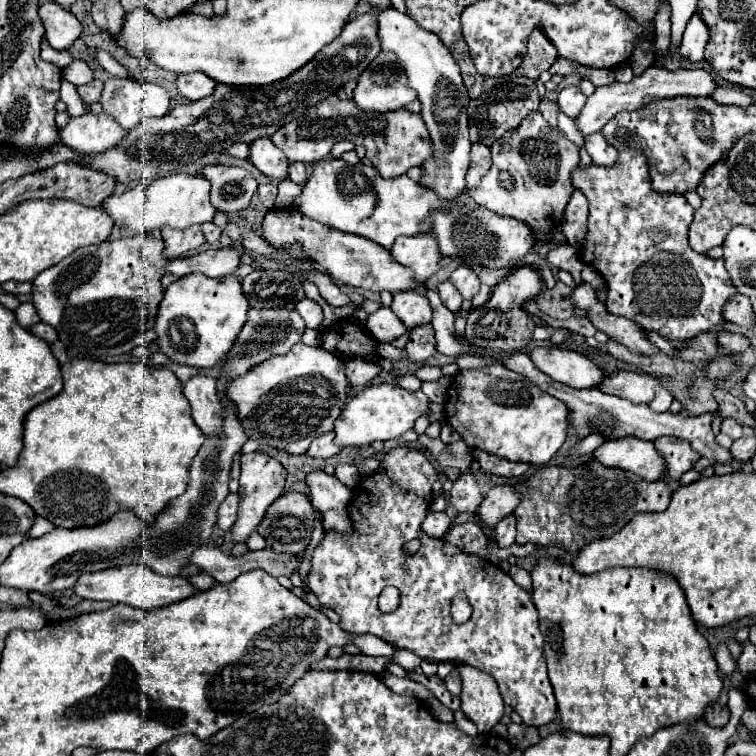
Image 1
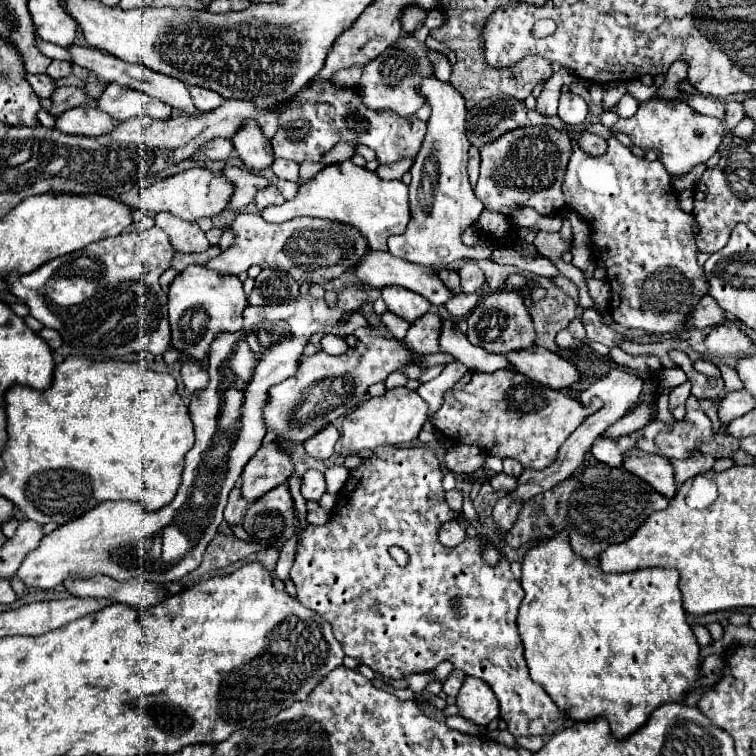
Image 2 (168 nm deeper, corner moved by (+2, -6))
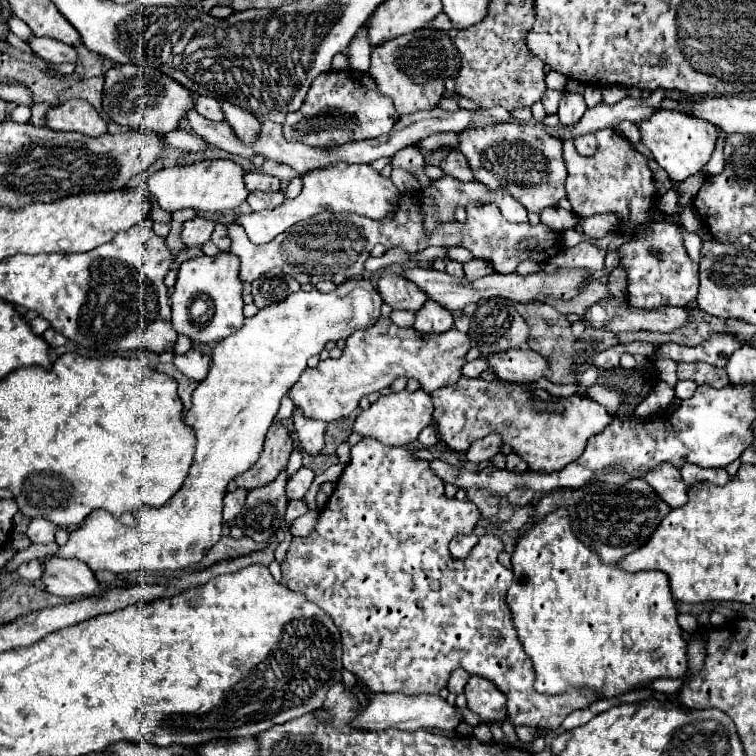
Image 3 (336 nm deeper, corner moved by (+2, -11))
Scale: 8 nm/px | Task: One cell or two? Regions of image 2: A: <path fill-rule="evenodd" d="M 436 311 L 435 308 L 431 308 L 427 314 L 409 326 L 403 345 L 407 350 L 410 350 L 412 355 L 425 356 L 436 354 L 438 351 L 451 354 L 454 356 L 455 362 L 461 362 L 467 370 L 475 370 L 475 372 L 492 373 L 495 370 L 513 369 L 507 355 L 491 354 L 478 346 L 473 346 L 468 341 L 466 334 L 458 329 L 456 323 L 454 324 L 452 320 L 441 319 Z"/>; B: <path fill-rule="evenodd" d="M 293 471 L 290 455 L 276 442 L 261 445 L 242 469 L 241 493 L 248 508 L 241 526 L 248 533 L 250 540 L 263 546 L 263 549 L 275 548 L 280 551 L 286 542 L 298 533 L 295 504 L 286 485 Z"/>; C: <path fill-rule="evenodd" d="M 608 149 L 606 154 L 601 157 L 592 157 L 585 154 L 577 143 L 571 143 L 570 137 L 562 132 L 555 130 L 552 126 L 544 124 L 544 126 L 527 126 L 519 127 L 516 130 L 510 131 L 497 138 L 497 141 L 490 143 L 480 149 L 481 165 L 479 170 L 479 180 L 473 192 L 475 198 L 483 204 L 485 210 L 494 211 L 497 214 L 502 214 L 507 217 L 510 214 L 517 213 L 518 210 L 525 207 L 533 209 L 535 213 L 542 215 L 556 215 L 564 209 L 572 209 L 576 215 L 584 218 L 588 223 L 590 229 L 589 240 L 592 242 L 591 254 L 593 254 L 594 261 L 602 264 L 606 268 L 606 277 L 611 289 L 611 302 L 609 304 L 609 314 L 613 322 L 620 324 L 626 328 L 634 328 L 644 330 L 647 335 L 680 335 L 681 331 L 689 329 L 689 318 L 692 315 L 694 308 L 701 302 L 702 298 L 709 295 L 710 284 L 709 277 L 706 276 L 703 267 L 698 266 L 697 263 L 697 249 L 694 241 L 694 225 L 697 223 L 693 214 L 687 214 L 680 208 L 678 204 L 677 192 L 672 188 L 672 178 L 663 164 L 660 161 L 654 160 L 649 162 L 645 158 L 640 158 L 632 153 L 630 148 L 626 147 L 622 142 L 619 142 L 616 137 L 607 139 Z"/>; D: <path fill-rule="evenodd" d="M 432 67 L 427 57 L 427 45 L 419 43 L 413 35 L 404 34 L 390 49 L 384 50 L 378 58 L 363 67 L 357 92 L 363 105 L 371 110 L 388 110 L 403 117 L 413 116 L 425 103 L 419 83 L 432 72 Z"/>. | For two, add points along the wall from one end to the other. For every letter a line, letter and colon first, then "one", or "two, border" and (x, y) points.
A: two, border (441, 319), (438, 329), (439, 350)
B: two, border (285, 484), (276, 485), (252, 504), (248, 505)
C: two, border (573, 143), (561, 185), (564, 205), (566, 207)
D: one

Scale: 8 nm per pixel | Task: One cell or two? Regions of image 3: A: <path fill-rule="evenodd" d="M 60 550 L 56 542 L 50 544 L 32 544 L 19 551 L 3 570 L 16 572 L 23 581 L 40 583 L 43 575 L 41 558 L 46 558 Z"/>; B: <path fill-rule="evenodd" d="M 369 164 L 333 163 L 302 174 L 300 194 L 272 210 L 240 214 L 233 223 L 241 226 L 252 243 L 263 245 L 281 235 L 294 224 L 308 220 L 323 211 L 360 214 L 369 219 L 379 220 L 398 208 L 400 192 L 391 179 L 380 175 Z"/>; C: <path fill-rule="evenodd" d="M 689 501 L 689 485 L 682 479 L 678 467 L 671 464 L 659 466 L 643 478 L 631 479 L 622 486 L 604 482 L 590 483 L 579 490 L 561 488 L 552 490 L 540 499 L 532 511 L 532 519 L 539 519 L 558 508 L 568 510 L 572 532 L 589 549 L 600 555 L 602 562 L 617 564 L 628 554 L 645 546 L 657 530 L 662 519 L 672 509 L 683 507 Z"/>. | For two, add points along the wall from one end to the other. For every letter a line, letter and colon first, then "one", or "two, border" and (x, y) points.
A: two, border (40, 558), (37, 557), (21, 562), (15, 570)
B: one
C: two, border (643, 477), (649, 486), (672, 508)

